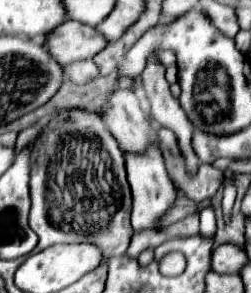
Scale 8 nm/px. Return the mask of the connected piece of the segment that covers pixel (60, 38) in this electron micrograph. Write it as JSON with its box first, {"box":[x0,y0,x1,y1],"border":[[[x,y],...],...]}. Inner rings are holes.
{"box":[45,21,107,65],"border":[[[79,21],[63,23],[63,27],[57,27],[47,39],[45,45],[49,47],[51,55],[59,59],[61,65],[83,61],[95,57],[101,49],[105,49],[107,39],[95,29]]]}

